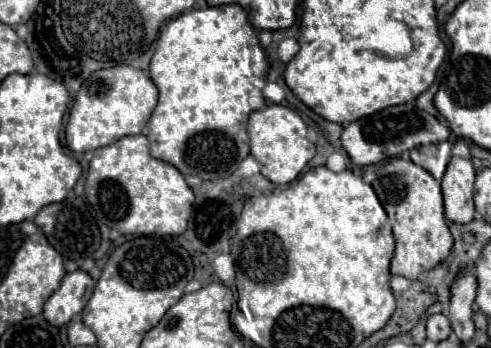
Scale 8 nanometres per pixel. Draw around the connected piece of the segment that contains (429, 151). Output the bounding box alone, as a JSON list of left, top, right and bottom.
[411,142,451,180]

